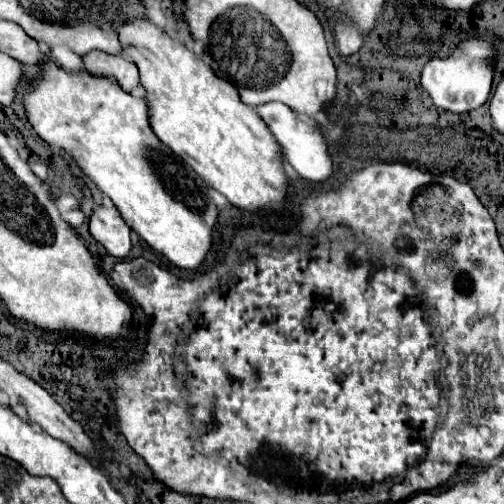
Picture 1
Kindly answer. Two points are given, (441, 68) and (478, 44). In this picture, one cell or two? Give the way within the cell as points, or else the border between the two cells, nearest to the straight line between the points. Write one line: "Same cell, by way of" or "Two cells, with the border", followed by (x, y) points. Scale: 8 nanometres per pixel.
Same cell, by way of (462, 61)

